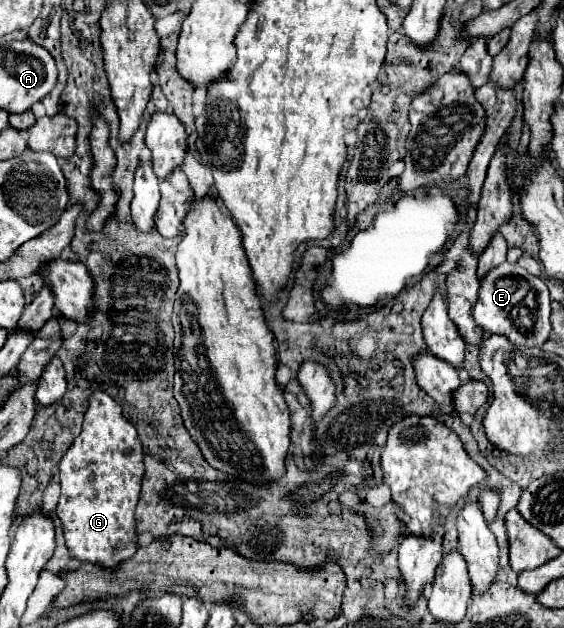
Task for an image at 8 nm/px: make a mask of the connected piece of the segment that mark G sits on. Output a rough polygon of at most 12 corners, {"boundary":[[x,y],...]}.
{"boundary":[[108,393],[60,461],[74,559],[136,553],[142,443]]}

